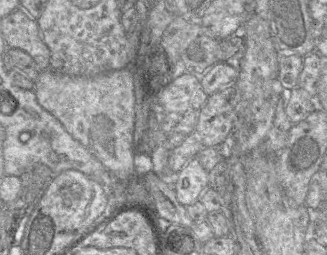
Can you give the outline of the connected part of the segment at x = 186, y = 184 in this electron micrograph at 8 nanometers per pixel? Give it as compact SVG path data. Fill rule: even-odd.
M192 158L169 182L178 201L188 206L197 202L202 192L211 186L211 175L197 158Z

